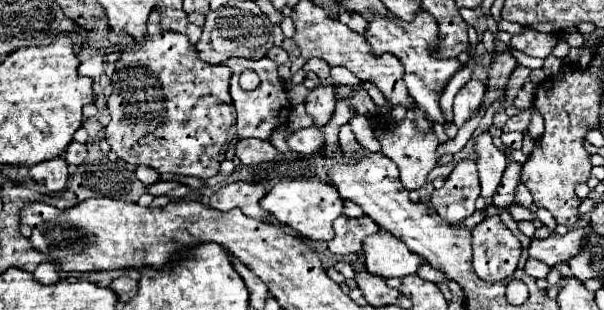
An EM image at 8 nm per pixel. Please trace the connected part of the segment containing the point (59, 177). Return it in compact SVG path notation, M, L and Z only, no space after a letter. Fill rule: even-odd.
M54 158L54 160L46 160L40 164L34 164L30 168L30 176L44 184L50 192L58 192L66 188L68 182L68 164L64 158Z

